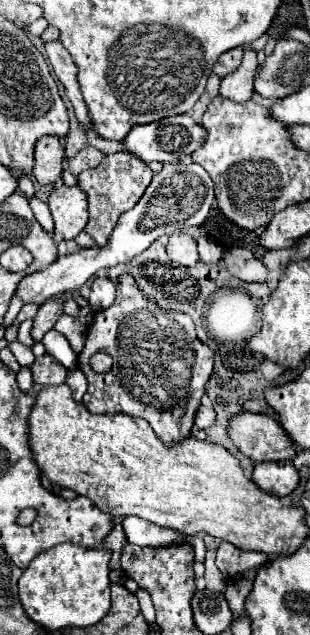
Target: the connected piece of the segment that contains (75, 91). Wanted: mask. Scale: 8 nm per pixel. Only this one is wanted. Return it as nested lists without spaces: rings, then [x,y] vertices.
[[[57,40],[57,42],[47,42],[45,44],[47,48],[47,58],[53,66],[53,72],[55,76],[61,80],[61,84],[65,86],[65,92],[67,92],[67,98],[71,100],[73,108],[75,108],[75,114],[77,114],[77,120],[81,126],[85,128],[93,128],[93,122],[89,118],[89,110],[87,110],[87,104],[81,96],[81,90],[79,90],[79,82],[77,82],[77,66],[73,62],[73,58],[69,56],[69,52],[63,48],[63,44]]]

